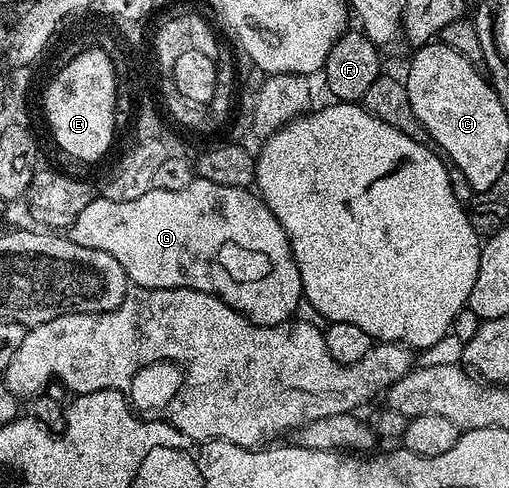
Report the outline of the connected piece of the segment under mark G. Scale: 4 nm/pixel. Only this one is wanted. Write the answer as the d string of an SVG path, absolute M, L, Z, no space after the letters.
M197 177L183 191L163 191L162 189L150 189L149 193L140 195L137 199L121 202L112 196L94 196L91 201L85 203L81 209L76 210L71 226L71 239L83 247L91 247L99 251L107 251L125 269L125 275L134 286L142 289L194 289L200 293L210 293L213 297L220 297L235 310L255 325L282 325L296 314L297 305L303 300L301 291L301 276L297 261L293 258L293 249L289 246L289 237L283 231L279 219L265 206L264 201L256 192L239 187L227 187L223 183L211 183L207 179Z

